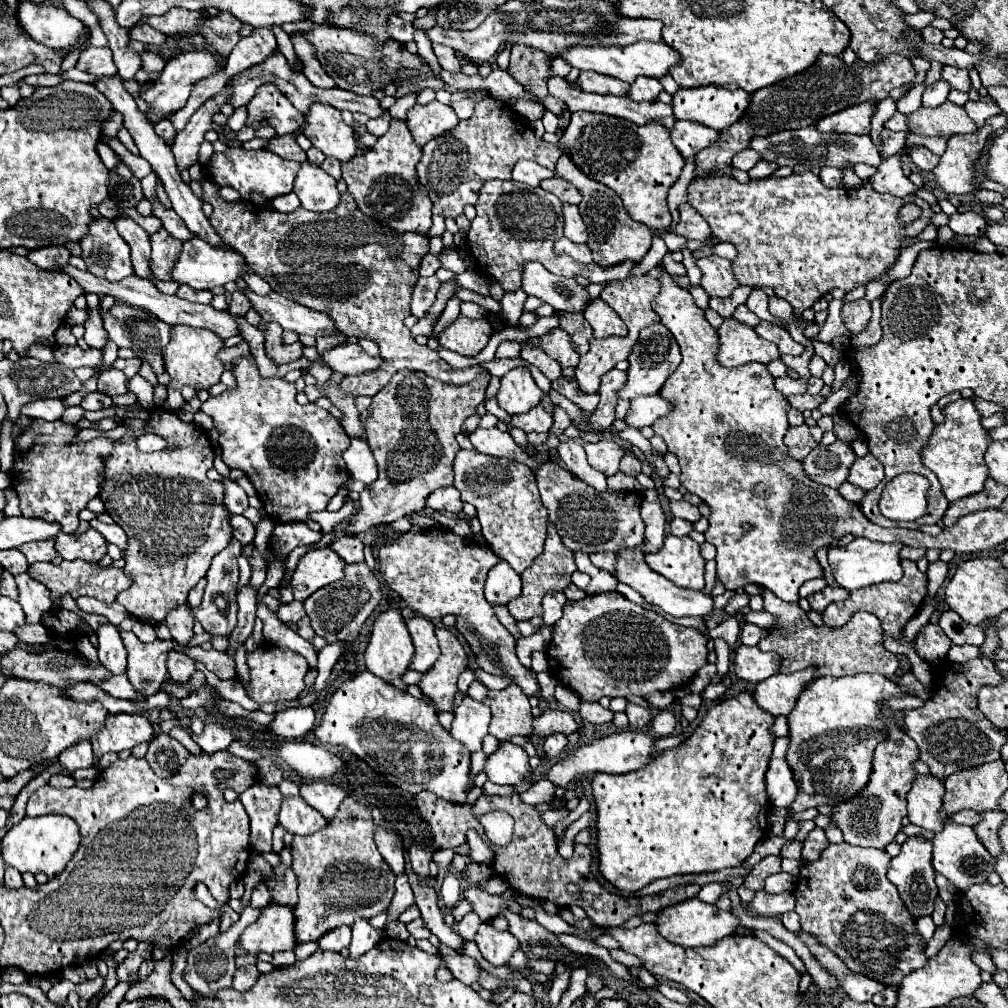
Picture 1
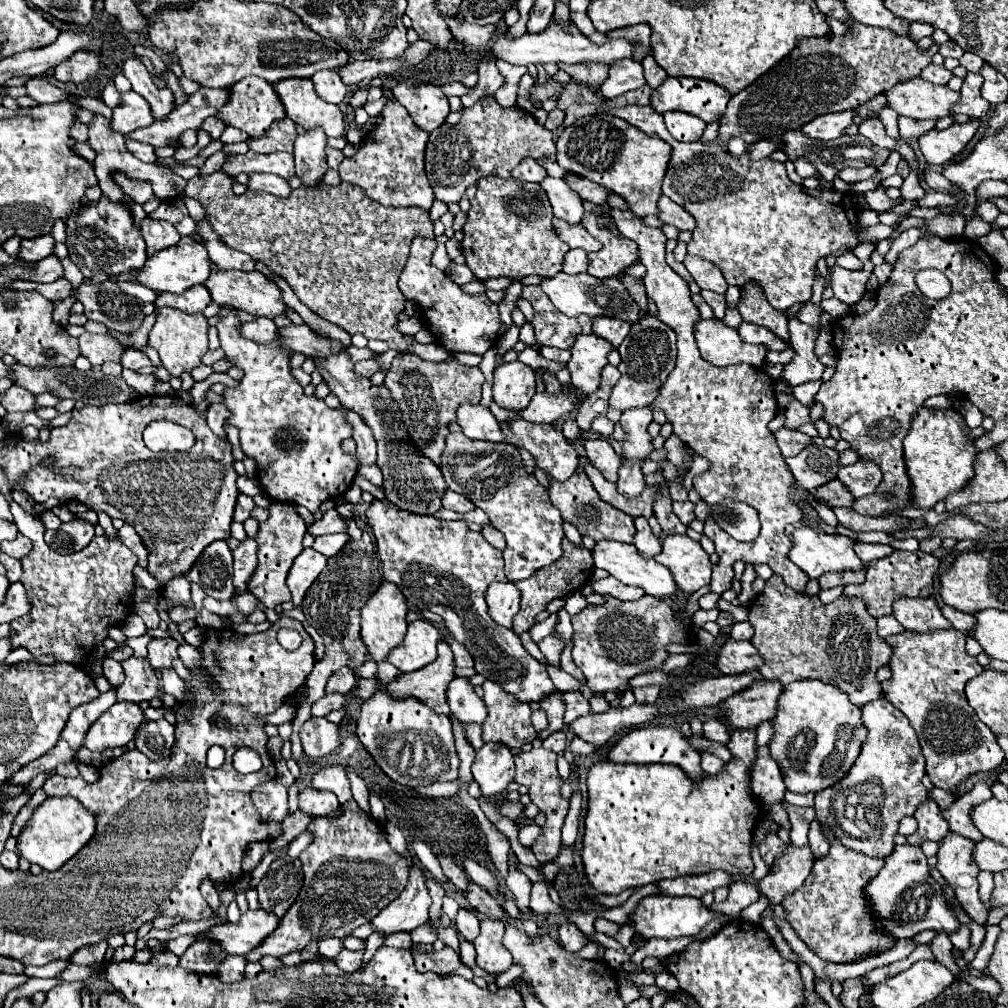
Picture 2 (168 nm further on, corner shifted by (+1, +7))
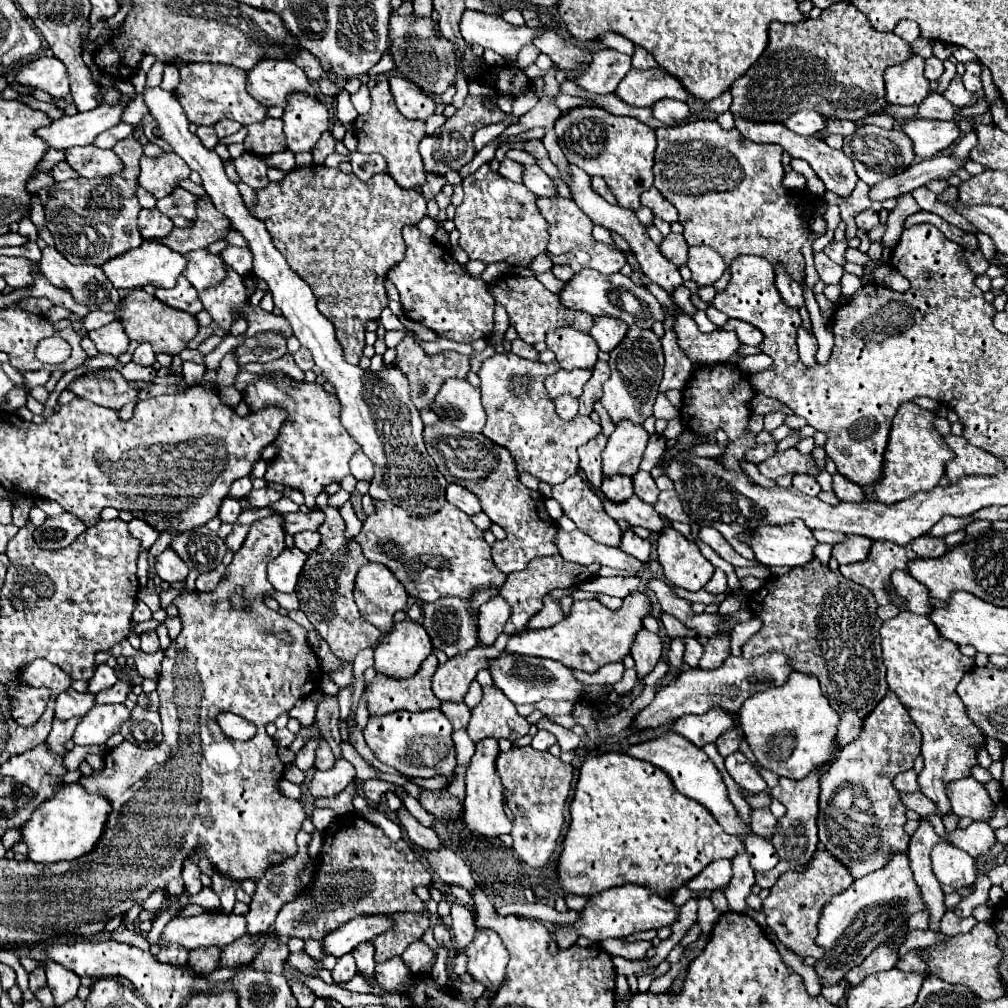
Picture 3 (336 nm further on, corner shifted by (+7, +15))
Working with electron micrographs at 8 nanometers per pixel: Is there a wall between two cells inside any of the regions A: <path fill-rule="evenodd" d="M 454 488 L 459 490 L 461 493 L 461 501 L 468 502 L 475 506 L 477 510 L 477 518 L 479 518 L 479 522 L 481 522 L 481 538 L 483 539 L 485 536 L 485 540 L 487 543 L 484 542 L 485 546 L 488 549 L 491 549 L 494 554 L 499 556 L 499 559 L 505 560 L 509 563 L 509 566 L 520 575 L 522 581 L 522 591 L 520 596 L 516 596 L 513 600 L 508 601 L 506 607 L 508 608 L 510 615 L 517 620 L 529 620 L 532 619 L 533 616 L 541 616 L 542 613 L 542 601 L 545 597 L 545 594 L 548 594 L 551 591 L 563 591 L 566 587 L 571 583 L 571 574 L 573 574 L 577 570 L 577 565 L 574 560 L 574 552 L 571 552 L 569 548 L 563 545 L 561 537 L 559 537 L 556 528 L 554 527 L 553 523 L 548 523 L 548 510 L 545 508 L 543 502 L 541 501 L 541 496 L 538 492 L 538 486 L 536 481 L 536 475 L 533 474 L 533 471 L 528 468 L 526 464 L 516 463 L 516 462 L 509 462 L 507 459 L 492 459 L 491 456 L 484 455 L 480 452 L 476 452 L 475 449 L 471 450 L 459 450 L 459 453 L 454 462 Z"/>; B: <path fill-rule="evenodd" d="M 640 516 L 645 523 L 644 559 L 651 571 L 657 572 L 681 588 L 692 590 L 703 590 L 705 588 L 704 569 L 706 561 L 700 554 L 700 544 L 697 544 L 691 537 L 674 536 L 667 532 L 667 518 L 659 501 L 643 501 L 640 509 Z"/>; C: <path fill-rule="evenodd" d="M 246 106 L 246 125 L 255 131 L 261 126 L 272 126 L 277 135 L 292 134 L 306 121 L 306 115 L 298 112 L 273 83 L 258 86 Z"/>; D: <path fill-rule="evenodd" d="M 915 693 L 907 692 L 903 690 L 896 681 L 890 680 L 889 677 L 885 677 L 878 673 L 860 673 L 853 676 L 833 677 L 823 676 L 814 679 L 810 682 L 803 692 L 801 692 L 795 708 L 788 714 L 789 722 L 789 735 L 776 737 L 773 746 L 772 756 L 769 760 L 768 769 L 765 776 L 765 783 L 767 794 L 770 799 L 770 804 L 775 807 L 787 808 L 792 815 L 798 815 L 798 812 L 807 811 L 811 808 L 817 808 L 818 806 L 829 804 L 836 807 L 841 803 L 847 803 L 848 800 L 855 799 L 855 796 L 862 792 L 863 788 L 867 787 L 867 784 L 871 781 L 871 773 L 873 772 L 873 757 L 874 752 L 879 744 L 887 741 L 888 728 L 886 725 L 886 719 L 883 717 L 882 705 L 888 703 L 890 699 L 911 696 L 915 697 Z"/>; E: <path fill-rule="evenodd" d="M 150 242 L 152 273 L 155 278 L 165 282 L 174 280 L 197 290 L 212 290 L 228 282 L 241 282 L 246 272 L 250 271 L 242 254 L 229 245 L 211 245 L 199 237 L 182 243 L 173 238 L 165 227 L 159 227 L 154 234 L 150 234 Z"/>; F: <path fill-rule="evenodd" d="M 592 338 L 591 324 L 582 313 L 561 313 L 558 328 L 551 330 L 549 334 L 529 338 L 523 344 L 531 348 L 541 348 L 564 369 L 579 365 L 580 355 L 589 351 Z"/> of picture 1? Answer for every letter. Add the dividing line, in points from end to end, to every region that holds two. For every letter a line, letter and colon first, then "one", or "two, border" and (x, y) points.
A: two, border (548, 523), (547, 535), (542, 550), (520, 575)
B: two, border (667, 532), (663, 536), (662, 543), (654, 551), (646, 551), (644, 553)
C: one
D: two, border (789, 735), (790, 741), (786, 750), (786, 761), (798, 785), (798, 792), (788, 808)
E: two, border (183, 243), (170, 271), (172, 279)
F: two, border (559, 327), (570, 337), (579, 355)

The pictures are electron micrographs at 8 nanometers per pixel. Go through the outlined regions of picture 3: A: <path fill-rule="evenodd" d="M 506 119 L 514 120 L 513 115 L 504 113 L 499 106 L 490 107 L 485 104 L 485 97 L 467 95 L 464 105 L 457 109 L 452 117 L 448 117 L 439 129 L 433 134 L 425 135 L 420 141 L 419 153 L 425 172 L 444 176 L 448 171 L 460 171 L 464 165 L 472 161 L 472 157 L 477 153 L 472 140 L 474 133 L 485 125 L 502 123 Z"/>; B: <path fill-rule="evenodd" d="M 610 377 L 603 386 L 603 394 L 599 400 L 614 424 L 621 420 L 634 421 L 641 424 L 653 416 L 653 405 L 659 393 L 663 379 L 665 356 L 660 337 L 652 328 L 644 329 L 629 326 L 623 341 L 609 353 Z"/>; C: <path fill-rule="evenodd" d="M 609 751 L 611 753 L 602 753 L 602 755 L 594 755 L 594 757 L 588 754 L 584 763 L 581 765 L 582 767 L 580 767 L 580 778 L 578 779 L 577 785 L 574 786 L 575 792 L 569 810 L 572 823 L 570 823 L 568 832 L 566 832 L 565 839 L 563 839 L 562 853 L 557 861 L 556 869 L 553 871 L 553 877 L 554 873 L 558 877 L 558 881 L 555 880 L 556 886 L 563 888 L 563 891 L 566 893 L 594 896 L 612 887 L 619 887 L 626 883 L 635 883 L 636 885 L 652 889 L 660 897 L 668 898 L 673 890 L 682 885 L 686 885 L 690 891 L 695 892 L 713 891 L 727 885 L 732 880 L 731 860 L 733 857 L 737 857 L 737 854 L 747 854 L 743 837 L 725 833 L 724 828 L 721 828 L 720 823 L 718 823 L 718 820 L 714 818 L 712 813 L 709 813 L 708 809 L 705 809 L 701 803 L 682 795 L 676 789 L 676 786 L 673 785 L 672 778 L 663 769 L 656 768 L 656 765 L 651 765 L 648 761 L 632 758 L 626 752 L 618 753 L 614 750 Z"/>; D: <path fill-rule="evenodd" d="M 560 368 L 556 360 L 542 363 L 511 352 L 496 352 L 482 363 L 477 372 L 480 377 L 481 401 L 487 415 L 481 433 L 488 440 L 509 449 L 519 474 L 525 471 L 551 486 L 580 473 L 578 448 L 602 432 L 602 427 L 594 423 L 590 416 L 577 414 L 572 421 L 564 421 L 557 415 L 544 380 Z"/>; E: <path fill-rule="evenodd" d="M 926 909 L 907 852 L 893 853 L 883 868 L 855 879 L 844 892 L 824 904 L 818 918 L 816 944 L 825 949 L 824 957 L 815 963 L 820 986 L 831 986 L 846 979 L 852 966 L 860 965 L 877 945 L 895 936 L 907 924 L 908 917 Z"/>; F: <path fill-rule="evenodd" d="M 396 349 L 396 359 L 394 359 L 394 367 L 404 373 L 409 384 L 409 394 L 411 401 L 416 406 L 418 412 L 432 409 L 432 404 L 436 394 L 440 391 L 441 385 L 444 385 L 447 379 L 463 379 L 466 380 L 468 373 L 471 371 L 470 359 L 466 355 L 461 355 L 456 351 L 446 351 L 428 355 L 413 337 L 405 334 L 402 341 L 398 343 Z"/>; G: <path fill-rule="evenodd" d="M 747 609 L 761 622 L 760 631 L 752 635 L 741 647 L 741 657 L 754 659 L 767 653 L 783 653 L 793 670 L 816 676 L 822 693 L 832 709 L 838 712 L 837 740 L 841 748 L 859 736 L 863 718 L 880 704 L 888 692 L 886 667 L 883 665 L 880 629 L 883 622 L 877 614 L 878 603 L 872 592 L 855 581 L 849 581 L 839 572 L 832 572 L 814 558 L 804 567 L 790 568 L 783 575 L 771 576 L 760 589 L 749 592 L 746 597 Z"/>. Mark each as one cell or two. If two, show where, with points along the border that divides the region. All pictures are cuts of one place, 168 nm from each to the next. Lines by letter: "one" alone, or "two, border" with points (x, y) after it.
A: one
B: one
C: two, border (730, 860), (722, 858), (712, 861), (685, 884)
D: one
E: one
F: one
G: one

